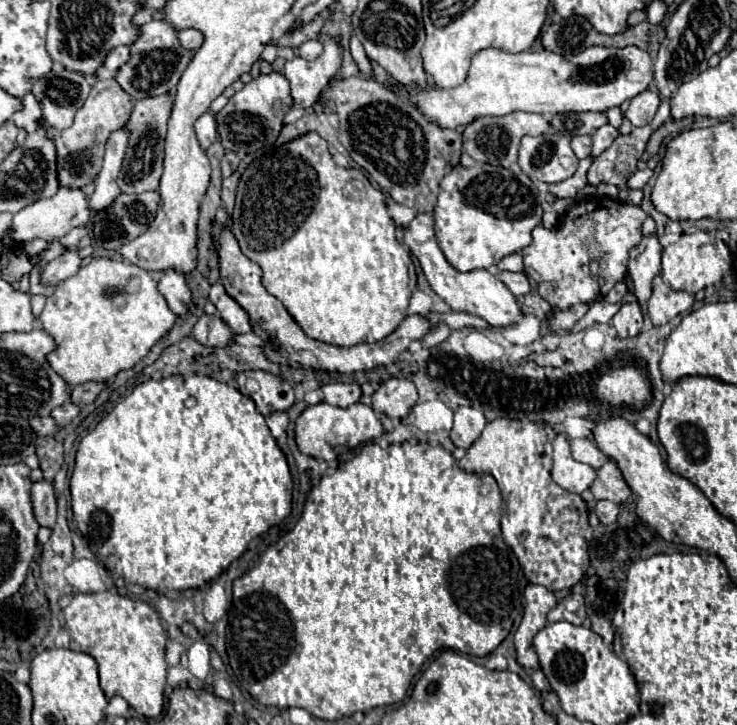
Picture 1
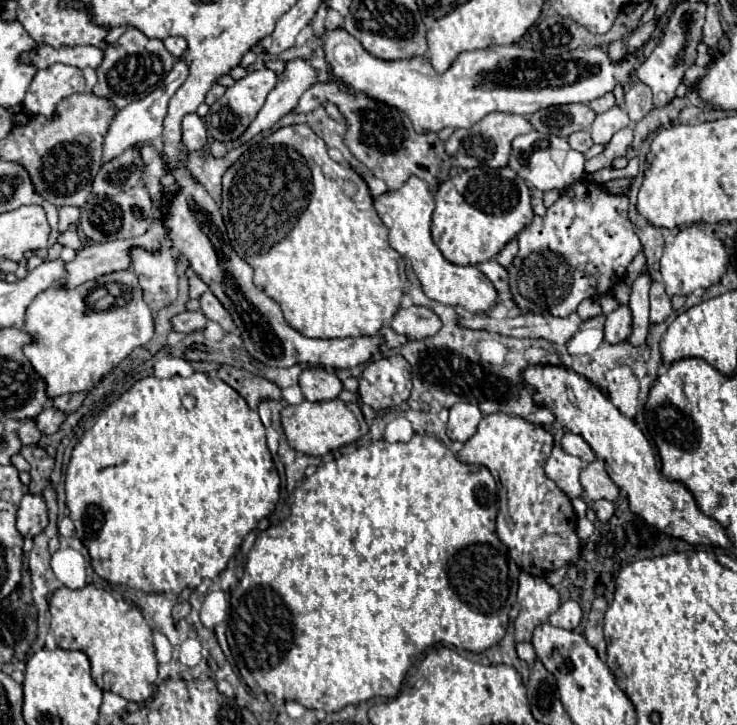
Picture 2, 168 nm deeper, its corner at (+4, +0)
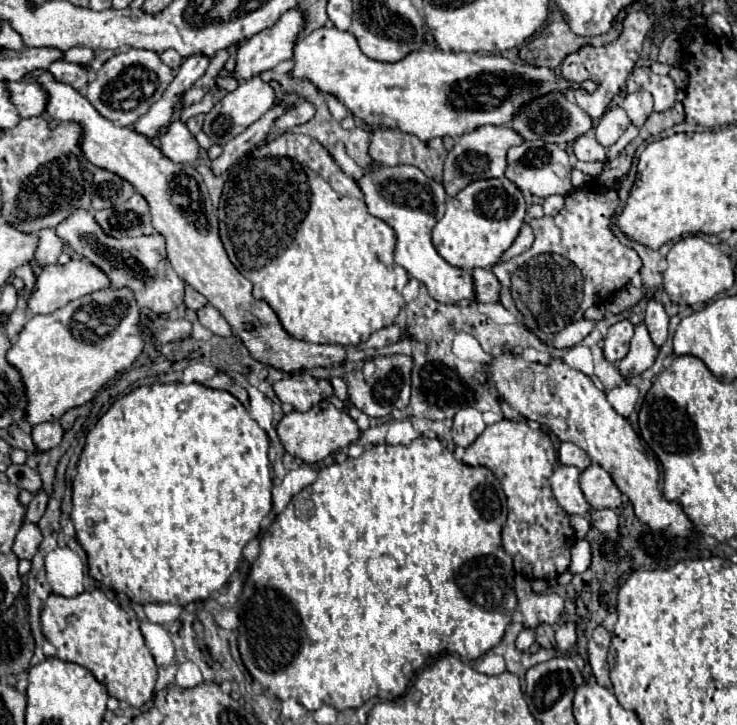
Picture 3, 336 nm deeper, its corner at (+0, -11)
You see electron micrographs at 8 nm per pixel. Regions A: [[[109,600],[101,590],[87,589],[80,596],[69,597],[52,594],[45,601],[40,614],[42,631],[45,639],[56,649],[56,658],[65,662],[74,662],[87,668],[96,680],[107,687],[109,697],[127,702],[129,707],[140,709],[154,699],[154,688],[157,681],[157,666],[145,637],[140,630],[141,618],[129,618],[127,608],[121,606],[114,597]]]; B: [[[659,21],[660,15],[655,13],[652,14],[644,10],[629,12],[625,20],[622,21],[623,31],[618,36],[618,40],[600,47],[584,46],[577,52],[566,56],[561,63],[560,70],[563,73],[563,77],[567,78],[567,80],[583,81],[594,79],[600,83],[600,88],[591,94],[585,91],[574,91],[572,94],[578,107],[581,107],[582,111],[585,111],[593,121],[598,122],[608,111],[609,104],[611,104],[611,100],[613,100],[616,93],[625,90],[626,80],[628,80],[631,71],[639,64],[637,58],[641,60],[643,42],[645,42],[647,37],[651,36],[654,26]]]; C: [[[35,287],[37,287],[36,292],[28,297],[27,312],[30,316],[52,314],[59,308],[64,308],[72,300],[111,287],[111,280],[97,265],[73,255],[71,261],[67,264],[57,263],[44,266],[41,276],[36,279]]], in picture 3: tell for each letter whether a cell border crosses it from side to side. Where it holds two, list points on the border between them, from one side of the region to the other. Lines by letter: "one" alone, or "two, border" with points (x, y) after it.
A: one
B: one
C: one

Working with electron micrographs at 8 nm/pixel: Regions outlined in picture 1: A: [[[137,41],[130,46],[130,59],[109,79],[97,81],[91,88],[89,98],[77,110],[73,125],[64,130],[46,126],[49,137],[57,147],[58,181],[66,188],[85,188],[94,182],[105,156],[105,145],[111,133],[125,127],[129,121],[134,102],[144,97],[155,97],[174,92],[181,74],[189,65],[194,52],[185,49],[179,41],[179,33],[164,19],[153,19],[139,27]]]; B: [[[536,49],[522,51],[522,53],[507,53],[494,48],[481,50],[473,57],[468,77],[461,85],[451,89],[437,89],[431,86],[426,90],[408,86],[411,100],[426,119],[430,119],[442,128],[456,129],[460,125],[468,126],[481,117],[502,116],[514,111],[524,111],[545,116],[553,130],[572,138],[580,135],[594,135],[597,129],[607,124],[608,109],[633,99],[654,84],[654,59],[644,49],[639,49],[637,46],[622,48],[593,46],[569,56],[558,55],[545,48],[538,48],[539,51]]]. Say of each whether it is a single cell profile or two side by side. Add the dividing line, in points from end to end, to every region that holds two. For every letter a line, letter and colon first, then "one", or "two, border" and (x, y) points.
A: two, border (116, 75), (117, 83), (134, 101)
B: two, border (605, 112), (590, 110), (583, 112), (561, 112), (553, 114), (548, 118)

